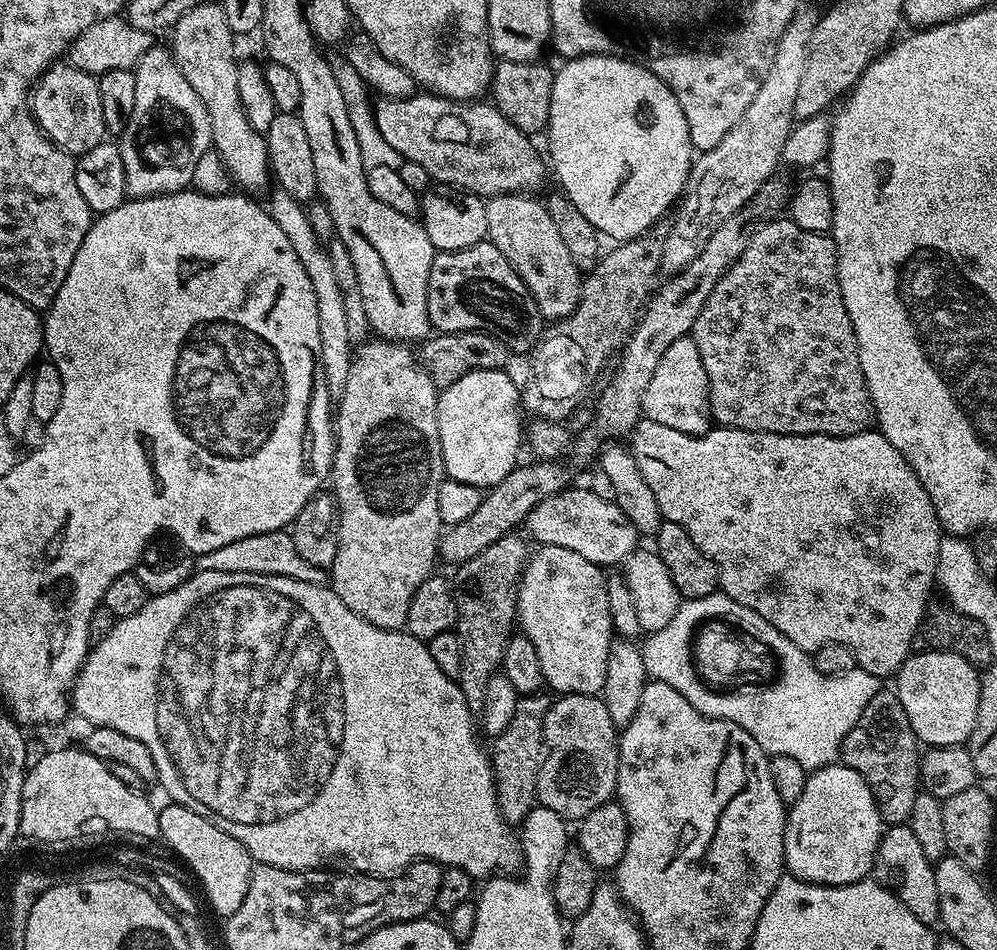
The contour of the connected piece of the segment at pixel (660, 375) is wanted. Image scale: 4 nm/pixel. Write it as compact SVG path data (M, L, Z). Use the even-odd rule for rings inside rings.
M691 335L678 338L678 342L662 354L662 362L658 362L650 386L646 386L642 406L647 419L662 422L662 426L670 426L670 430L682 430L682 434L701 436L713 427L706 366L702 366L702 354L698 354L698 346L694 346Z

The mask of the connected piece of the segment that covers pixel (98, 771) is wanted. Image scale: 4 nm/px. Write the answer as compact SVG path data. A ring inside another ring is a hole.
M76 748L48 752L27 769L22 786L21 833L41 840L44 846L51 846L58 836L96 832L97 828L128 828L128 832L137 832L141 841L155 841L160 835L157 805L152 805L147 795L122 786L104 761Z

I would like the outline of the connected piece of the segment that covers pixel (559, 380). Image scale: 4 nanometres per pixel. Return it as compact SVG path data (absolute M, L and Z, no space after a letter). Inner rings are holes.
M645 234L633 240L617 243L603 253L600 261L592 267L591 272L583 277L580 286L578 306L566 318L555 321L543 329L542 335L532 348L528 360L528 381L522 384L522 408L529 417L567 421L567 416L580 404L580 399L588 392L588 387L596 380L596 375L608 360L608 355L615 353L628 338L653 289L656 272L661 269L663 239L658 235Z

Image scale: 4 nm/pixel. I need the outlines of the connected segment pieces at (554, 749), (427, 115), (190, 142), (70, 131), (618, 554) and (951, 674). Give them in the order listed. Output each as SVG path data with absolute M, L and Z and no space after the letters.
M560 694L555 699L549 703L544 723L546 751L536 798L539 807L554 810L565 821L579 822L590 810L598 810L615 797L620 757L618 729L599 695Z
M417 94L404 100L380 98L375 101L375 121L382 138L403 156L404 160L418 162L426 166L433 181L451 186L456 190L472 192L481 198L507 196L509 194L528 194L544 180L546 160L536 153L529 133L518 130L510 118L506 118L491 102L461 102L448 100L435 94Z
M152 47L152 49L150 49L149 52L138 61L134 71L136 73L134 114L130 114L130 122L118 140L120 153L122 154L122 166L126 170L126 186L128 187L127 195L132 198L143 198L145 196L166 196L170 192L185 191L185 189L191 185L192 179L194 178L194 165L202 159L202 154L206 154L212 148L212 131L210 130L210 118L206 114L206 106L202 106L202 98L198 98L198 94L194 94L194 86L190 86L190 82L186 82L182 70L176 64L175 58L167 47Z
M57 62L35 81L30 93L32 116L38 126L64 152L74 158L105 143L108 127L102 116L102 94L98 94L98 79L78 70L67 62Z
M569 486L563 492L541 500L538 506L534 506L534 510L530 510L527 526L527 535L533 541L536 539L540 544L566 546L566 550L574 550L582 554L582 558L601 566L623 565L627 557L638 548L637 530L630 518L622 514L615 500L598 498L598 494L583 486Z
M913 651L896 671L894 691L921 745L954 747L968 741L978 718L980 677L973 664L953 652Z

